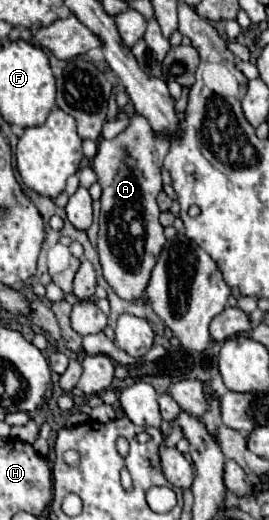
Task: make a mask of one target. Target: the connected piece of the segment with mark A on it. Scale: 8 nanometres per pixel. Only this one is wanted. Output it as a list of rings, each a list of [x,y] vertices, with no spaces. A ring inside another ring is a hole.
[[[132,115],[130,125],[112,141],[104,141],[92,161],[102,185],[102,211],[100,211],[100,231],[98,231],[98,253],[104,279],[122,299],[144,297],[146,281],[154,269],[154,261],[162,251],[166,241],[164,229],[158,223],[160,209],[156,197],[162,191],[160,169],[168,153],[170,141],[166,135],[156,135],[144,115]],[[120,145],[120,157],[118,157]]]

